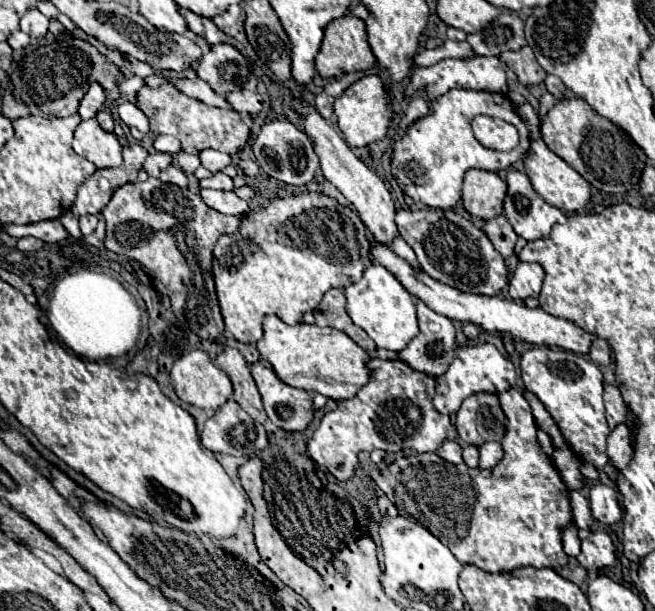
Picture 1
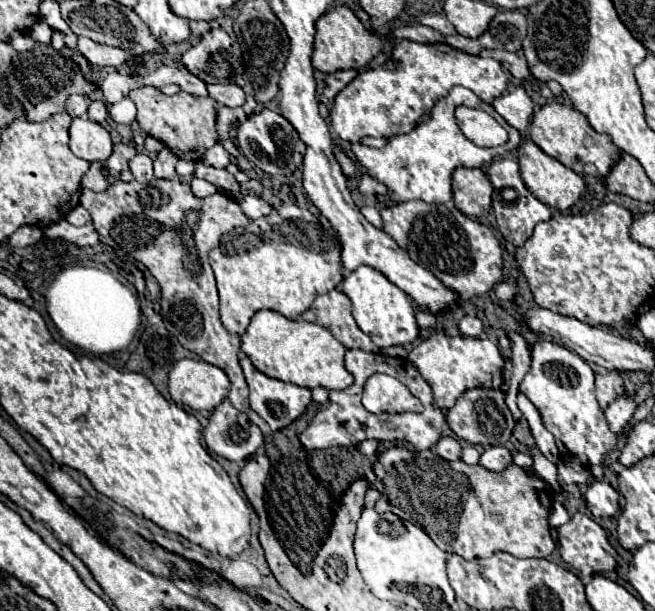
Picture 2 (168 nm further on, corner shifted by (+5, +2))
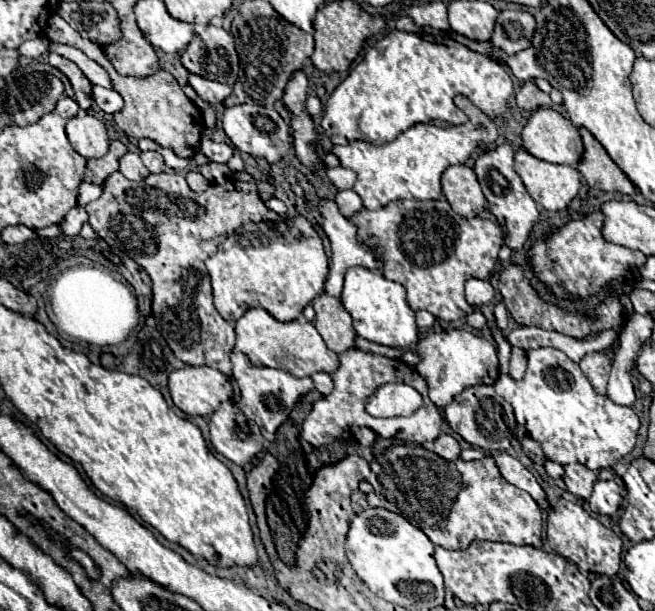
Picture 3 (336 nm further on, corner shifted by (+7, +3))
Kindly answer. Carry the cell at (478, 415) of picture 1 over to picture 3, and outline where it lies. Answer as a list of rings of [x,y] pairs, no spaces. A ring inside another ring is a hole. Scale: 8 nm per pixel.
[[[470,386],[444,408],[444,418],[450,428],[472,446],[478,446],[486,452],[502,452],[510,448],[510,442],[514,438],[514,432],[504,418],[504,410],[512,410],[512,406],[504,398],[500,398],[492,386]]]

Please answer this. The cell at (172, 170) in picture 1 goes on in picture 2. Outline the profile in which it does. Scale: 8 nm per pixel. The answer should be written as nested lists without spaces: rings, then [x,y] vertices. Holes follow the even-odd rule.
[[[162,149],[160,153],[156,153],[154,157],[154,177],[160,177],[160,179],[174,179],[176,171],[176,161],[178,157],[170,151],[170,149]]]

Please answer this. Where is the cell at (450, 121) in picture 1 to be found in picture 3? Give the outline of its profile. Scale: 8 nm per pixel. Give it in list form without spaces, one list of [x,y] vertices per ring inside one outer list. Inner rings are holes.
[[[462,94],[456,96],[454,100],[458,100],[458,108],[462,108],[470,116],[466,124],[458,126],[414,124],[388,144],[350,142],[348,146],[334,146],[332,152],[340,158],[340,164],[358,174],[358,180],[352,190],[362,198],[368,210],[378,210],[392,200],[442,198],[440,186],[442,172],[452,164],[464,164],[478,146],[494,144],[498,140],[498,126],[490,116],[486,116],[474,102],[470,102]]]

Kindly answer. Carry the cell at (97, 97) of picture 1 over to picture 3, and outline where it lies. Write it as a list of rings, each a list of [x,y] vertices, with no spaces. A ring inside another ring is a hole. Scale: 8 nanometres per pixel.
[[[62,96],[56,104],[56,112],[62,116],[62,118],[74,118],[78,112],[80,112],[80,106],[76,104],[76,100],[68,98],[68,96]]]

